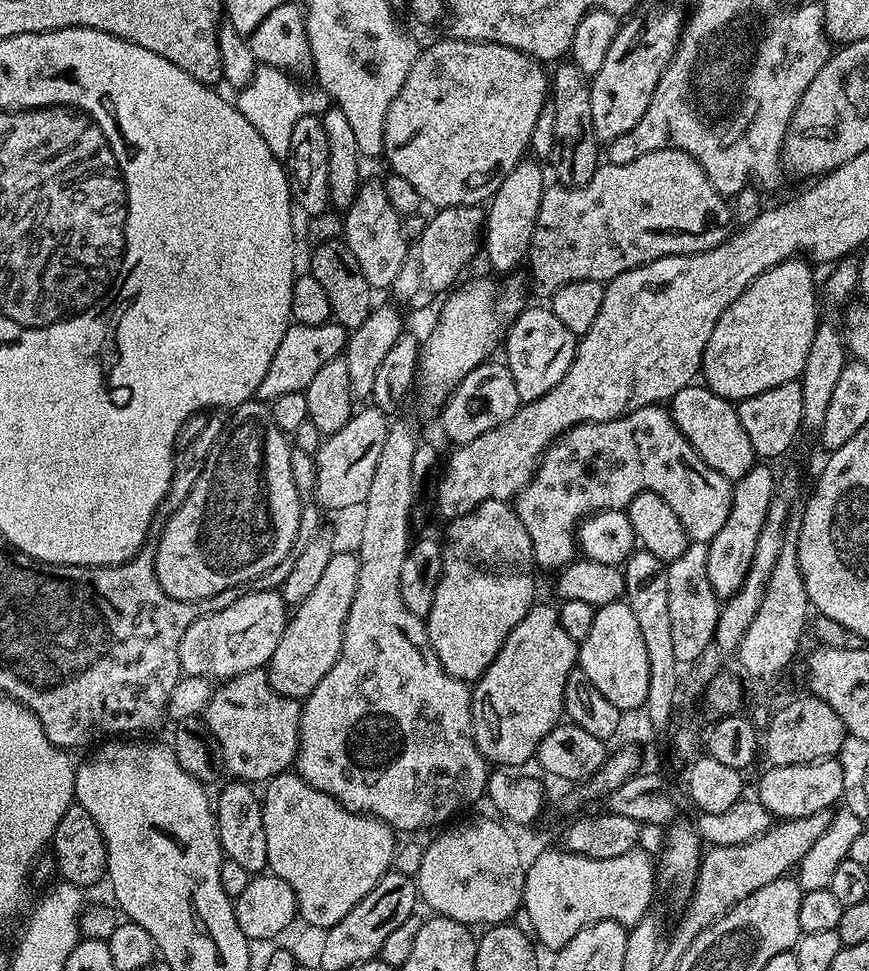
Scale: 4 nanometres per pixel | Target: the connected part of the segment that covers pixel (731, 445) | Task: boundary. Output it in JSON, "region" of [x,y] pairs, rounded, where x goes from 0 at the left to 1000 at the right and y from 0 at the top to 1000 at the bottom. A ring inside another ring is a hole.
{"region":[[[797,393],[773,408],[771,423],[773,432],[778,434],[794,459],[803,463],[808,476],[826,484],[826,488],[831,488],[837,494],[852,494],[854,488],[862,486],[872,476],[863,451],[858,448],[858,443],[854,443],[854,435],[849,430],[843,413],[822,406],[814,398]]]}

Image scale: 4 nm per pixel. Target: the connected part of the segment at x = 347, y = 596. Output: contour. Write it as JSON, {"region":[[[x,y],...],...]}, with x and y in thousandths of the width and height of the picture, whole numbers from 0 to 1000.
{"region":[[[383,567],[380,583],[375,583],[357,616],[339,623],[325,657],[320,657],[320,665],[315,665],[315,674],[306,685],[311,706],[315,706],[315,711],[336,721],[349,722],[361,706],[366,706],[366,702],[380,694],[380,686],[389,682],[394,669],[396,646],[403,632],[403,620],[407,620],[413,586],[414,578],[406,570],[404,573],[400,568]]]}

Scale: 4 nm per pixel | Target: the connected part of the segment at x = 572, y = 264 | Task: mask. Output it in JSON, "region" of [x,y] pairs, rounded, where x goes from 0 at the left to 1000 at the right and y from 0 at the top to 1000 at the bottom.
{"region":[[[774,152],[753,154],[748,159],[739,159],[739,163],[730,163],[730,167],[720,167],[719,169],[692,168],[686,174],[684,183],[679,183],[679,187],[674,187],[667,194],[656,194],[643,187],[636,188],[636,191],[636,194],[635,191],[627,193],[624,200],[624,212],[619,212],[619,225],[614,229],[614,241],[610,245],[605,265],[605,277],[608,276],[609,284],[606,287],[610,289],[611,300],[613,297],[619,304],[626,305],[626,307],[635,306],[642,298],[656,290],[665,290],[666,288],[699,290],[720,278],[747,272],[763,264],[788,264],[800,260],[811,260],[838,246],[840,236],[845,231],[845,218],[839,207],[819,191],[817,183],[812,183],[812,175],[808,175],[808,171],[794,159]]]}

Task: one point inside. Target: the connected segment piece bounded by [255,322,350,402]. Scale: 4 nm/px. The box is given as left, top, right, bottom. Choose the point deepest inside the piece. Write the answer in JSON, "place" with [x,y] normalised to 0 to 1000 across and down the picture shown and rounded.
{"place":[349,361]}

